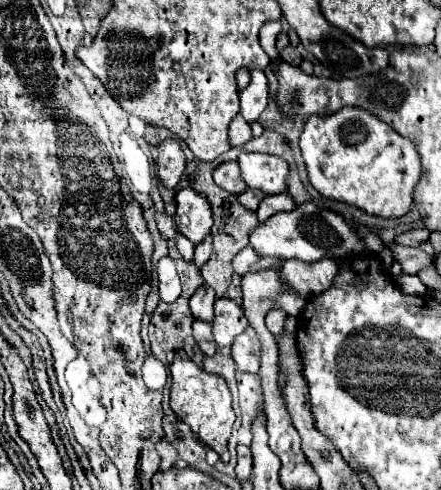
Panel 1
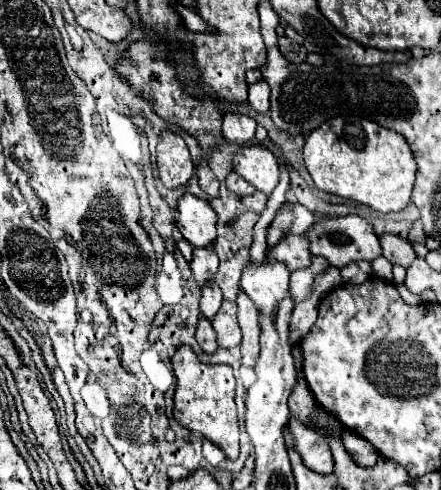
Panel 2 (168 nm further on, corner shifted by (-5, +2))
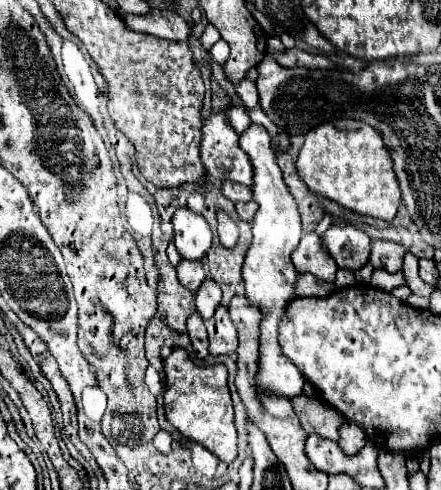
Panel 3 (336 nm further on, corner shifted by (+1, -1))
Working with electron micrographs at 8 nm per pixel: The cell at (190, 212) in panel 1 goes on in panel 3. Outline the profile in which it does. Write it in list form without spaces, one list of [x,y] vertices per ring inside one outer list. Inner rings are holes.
[[[178,208],[172,216],[174,224],[174,246],[180,256],[186,260],[202,260],[212,246],[212,232],[204,220],[204,216]]]

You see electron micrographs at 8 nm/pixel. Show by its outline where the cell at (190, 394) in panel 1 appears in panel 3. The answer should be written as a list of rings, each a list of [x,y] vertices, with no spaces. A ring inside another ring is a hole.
[[[174,348],[172,354],[164,360],[164,374],[166,420],[176,426],[182,436],[202,444],[222,462],[234,462],[238,448],[238,432],[234,426],[234,406],[226,384],[226,366],[196,366],[186,350]]]

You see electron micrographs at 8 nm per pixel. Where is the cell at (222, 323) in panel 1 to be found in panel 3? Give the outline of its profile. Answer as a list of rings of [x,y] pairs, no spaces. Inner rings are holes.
[[[218,306],[216,314],[210,320],[206,320],[206,330],[208,330],[208,340],[210,340],[208,350],[212,356],[236,352],[238,334],[224,306]]]

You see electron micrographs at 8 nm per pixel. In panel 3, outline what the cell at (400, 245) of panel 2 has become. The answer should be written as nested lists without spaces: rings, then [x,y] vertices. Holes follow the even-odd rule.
[[[374,240],[370,252],[370,264],[374,268],[384,268],[388,272],[400,272],[404,252],[406,248],[402,244],[388,242],[388,240]]]

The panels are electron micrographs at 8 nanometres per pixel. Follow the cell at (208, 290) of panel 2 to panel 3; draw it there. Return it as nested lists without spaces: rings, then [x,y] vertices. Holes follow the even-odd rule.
[[[206,278],[196,292],[196,310],[204,320],[214,316],[214,310],[220,304],[220,288],[212,278]]]

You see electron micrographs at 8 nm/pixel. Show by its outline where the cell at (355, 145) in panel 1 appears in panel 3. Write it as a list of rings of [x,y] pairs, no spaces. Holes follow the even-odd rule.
[[[340,118],[312,128],[304,138],[306,140],[298,152],[296,168],[300,180],[310,192],[334,200],[342,208],[362,216],[372,216],[386,222],[396,216],[400,206],[398,180],[392,170],[390,154],[382,144],[382,136],[370,124]]]

